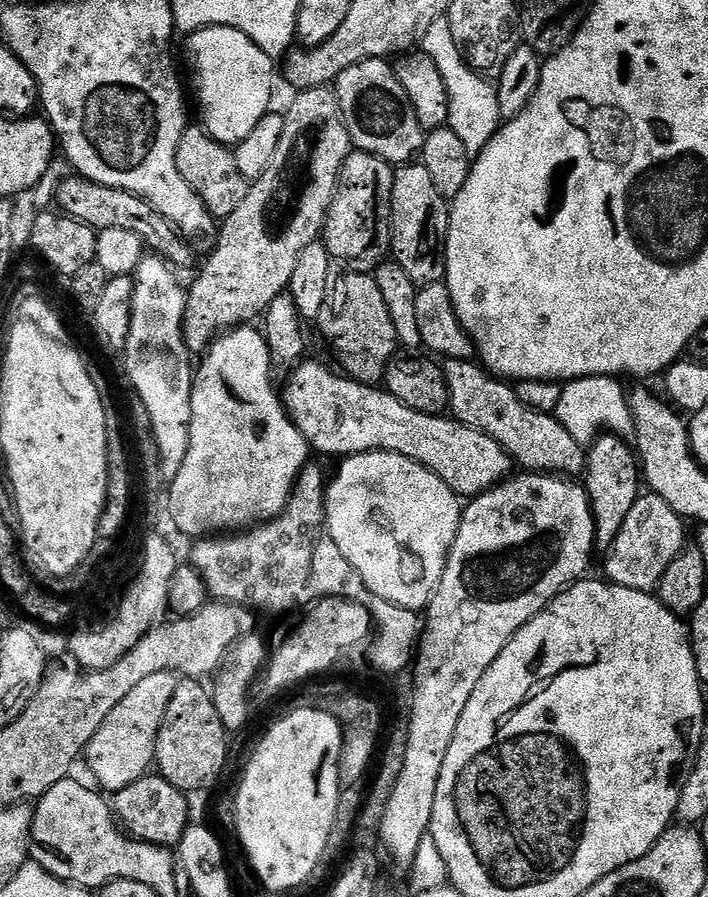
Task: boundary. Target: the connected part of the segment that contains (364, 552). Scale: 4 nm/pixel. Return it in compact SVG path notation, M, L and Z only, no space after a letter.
M363 452L341 459L339 464L340 469L333 480L331 477L324 497L324 518L334 546L342 550L342 558L346 558L353 573L373 592L375 599L400 608L427 609L458 534L461 497L426 466L393 452Z

